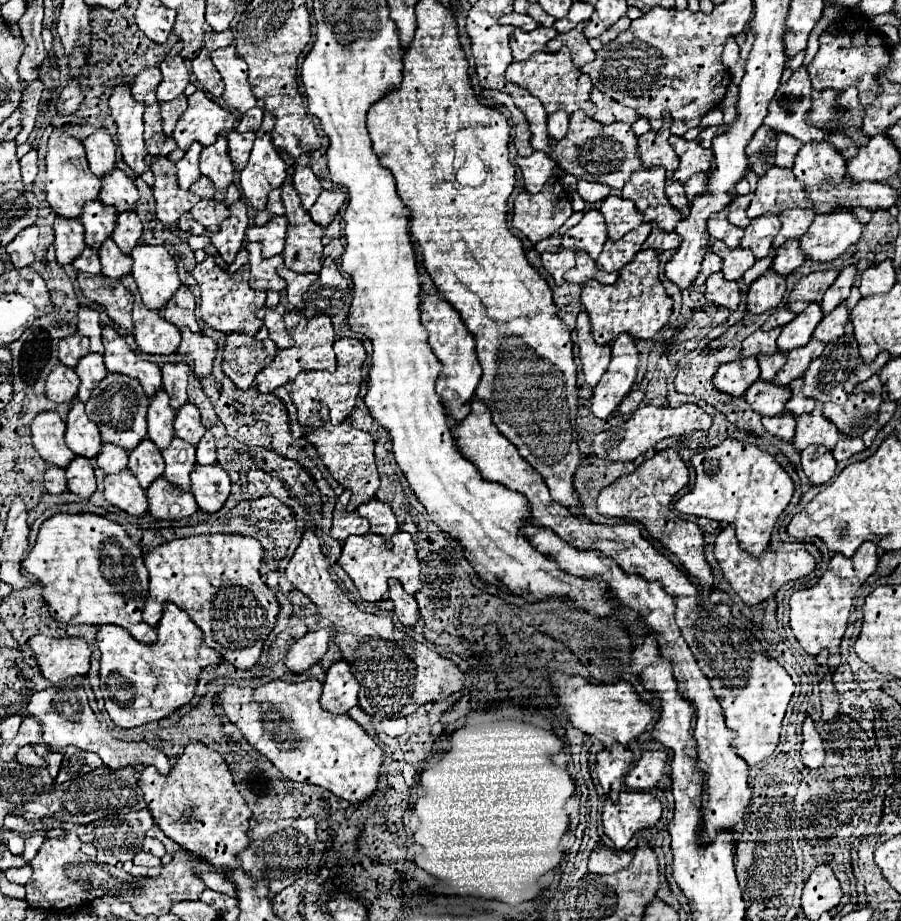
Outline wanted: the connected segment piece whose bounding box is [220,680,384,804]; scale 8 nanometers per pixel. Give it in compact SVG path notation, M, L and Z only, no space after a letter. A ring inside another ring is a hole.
M274 680L260 688L224 686L220 700L222 700L222 708L226 716L230 718L232 724L238 726L246 742L254 746L260 754L264 754L286 778L322 786L330 790L334 796L348 800L350 804L362 804L378 788L378 776L380 776L380 766L384 762L384 750L348 714L336 716L336 714L326 712L320 706L320 694L322 694L322 684L318 680L306 680L300 684Z

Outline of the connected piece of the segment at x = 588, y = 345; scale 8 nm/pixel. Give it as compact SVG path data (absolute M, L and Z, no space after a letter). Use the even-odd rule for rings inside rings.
M580 310L580 314L578 314L576 332L578 332L582 372L586 376L588 386L594 388L610 364L610 346L602 346L602 344L594 342L592 334L590 334L590 318L584 310Z

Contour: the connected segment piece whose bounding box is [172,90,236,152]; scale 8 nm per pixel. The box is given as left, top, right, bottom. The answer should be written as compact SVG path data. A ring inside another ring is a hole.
M196 90L188 98L188 110L178 120L172 138L186 152L192 142L200 142L202 146L214 144L218 134L232 130L234 124L236 118L232 112L220 108L206 92Z

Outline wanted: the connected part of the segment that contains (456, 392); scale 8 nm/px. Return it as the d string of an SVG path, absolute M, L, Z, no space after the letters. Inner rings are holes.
M440 294L424 296L420 310L422 310L422 324L428 330L428 344L444 366L442 374L436 380L436 392L448 406L448 414L454 420L462 420L470 412L470 398L474 396L474 390L482 376L482 368L478 364L474 350L474 338L466 328L466 324L462 322L460 314Z

